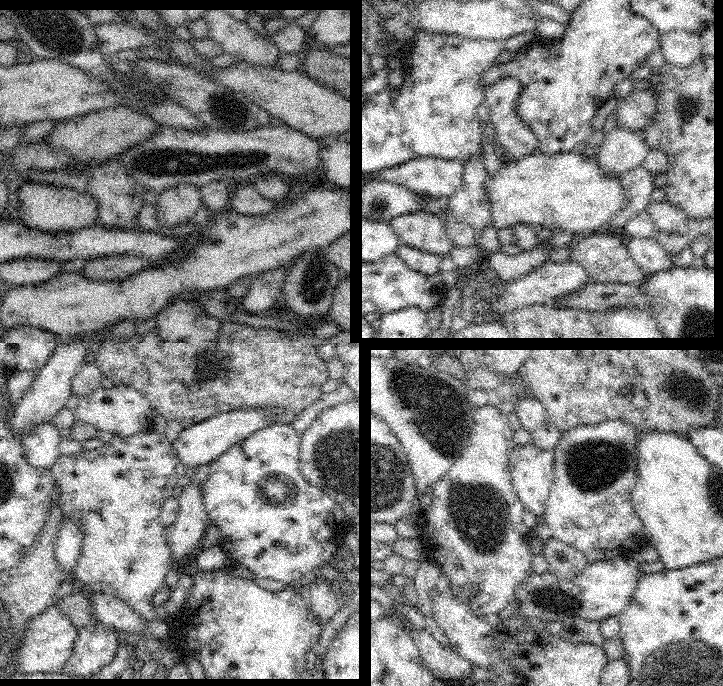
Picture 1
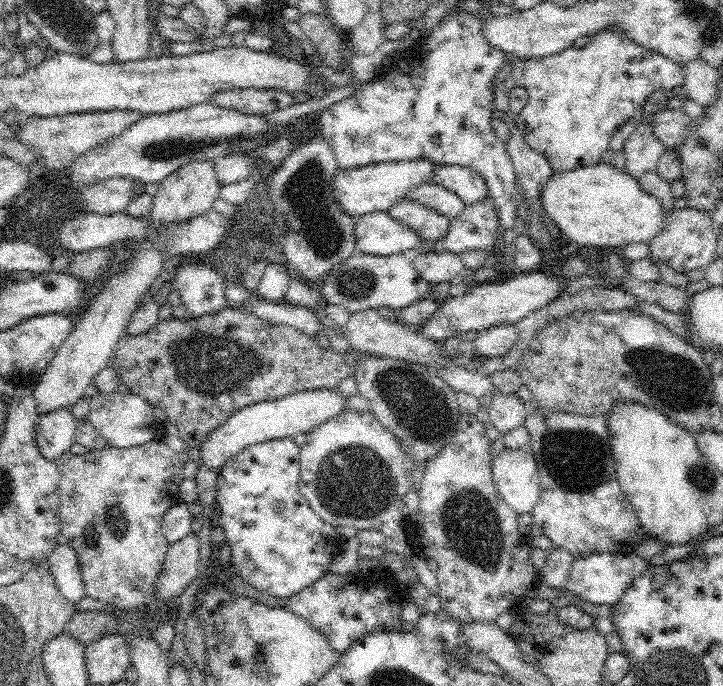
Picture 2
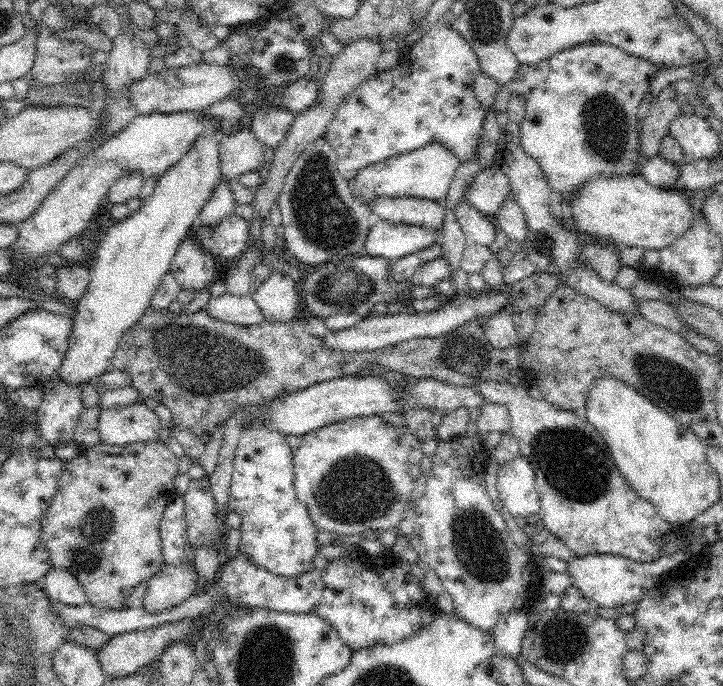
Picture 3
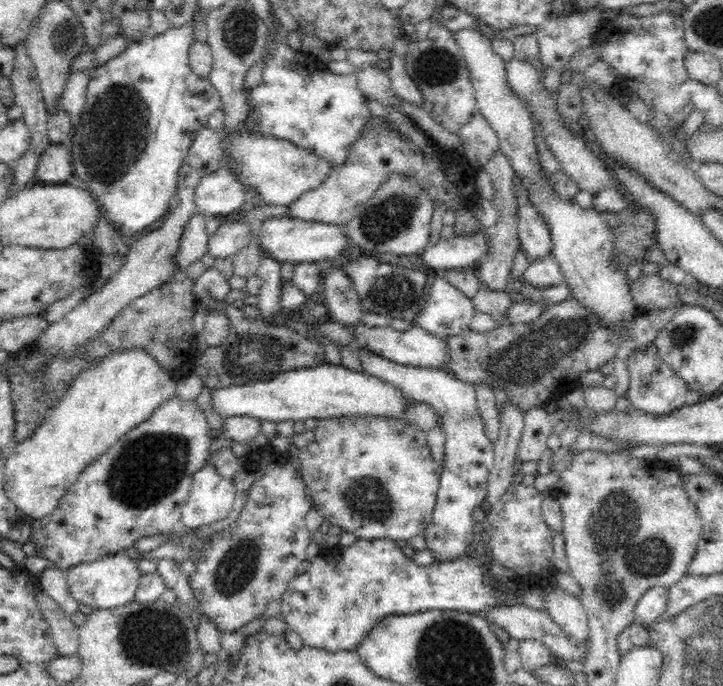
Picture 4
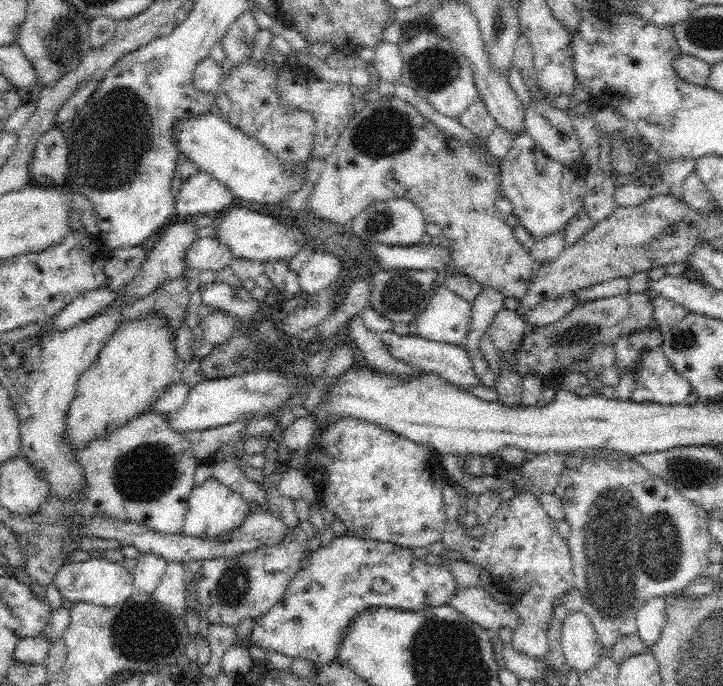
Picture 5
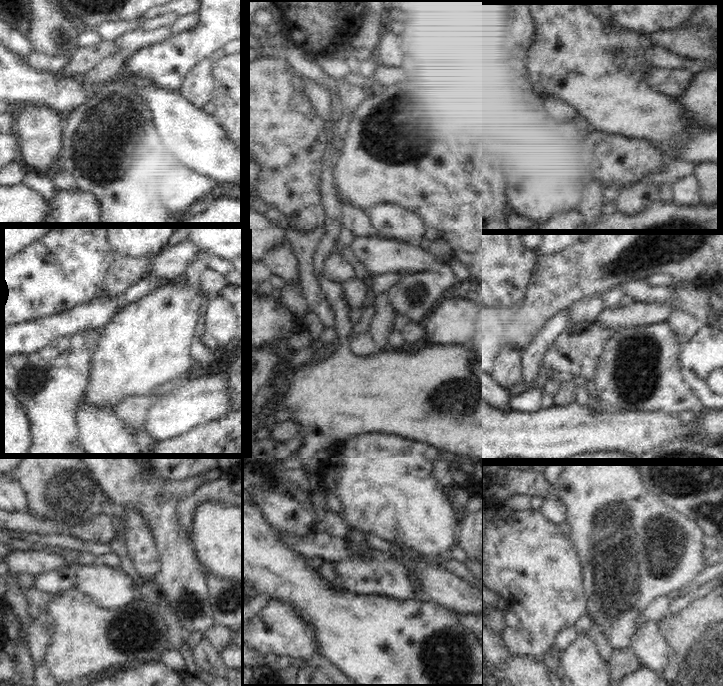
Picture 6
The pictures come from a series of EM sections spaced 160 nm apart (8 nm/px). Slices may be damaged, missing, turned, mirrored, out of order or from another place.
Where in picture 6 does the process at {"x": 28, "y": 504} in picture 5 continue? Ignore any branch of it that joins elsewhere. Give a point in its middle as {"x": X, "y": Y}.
{"x": 8, "y": 495}

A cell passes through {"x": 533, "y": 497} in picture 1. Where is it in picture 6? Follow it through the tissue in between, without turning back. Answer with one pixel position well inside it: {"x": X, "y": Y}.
{"x": 412, "y": 654}

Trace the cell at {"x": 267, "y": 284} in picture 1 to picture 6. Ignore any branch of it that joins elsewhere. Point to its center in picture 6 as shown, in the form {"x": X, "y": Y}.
{"x": 453, "y": 322}

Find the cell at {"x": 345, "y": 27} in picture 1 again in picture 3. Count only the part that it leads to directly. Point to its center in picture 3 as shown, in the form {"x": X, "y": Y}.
{"x": 335, "y": 0}

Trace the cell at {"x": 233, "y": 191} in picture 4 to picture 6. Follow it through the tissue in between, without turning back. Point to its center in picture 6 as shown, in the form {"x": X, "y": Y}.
{"x": 178, "y": 187}

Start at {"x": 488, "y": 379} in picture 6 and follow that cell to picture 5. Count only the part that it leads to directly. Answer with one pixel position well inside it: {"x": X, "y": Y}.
{"x": 451, "y": 362}

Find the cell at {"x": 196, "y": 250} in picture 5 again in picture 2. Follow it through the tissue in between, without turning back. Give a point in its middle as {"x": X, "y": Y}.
{"x": 440, "y": 199}

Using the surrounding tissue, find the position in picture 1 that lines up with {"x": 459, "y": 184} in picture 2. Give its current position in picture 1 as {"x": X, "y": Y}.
{"x": 444, "y": 185}

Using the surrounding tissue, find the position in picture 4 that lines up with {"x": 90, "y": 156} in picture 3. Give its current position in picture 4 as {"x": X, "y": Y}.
{"x": 632, "y": 156}

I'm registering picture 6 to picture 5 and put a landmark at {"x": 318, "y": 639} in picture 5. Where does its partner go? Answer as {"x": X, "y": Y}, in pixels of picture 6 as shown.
{"x": 321, "y": 636}

